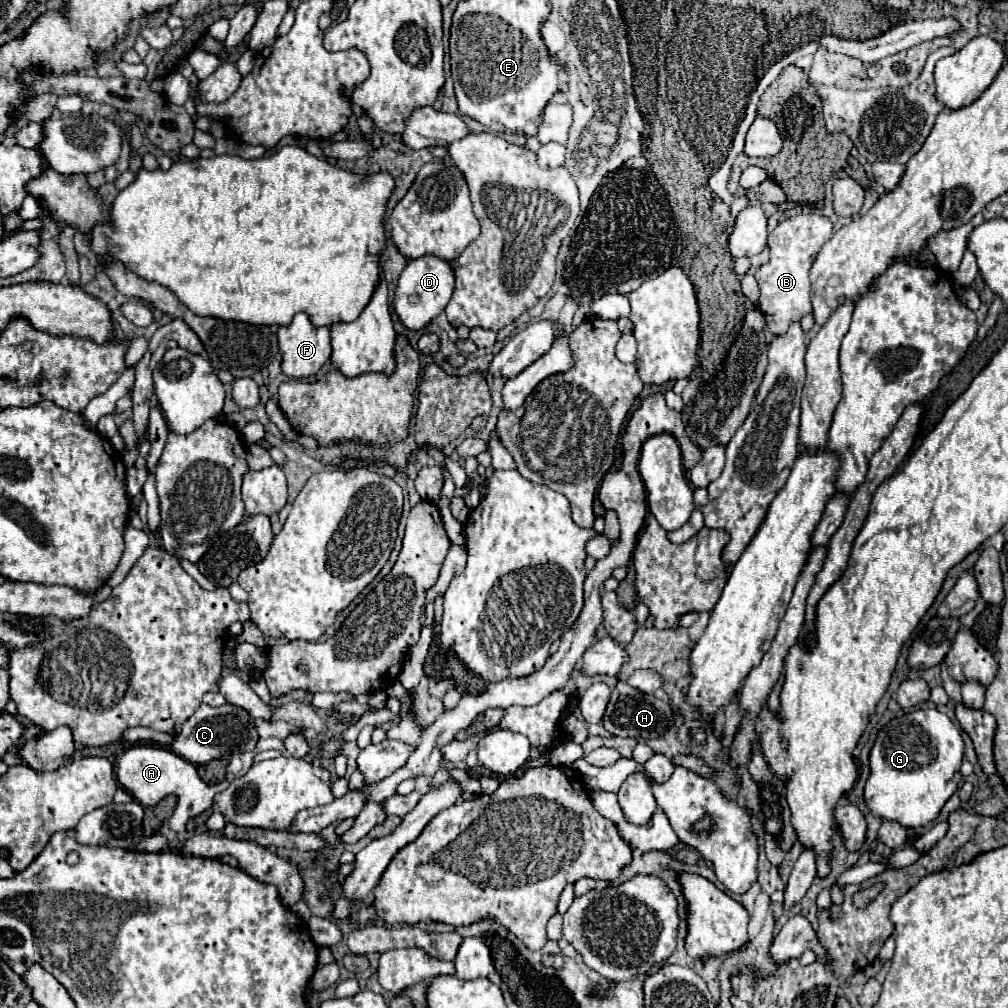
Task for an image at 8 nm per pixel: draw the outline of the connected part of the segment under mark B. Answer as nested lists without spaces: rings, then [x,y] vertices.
[[[801,213],[797,217],[789,217],[783,223],[779,223],[775,231],[769,235],[771,259],[767,265],[757,269],[755,279],[759,281],[759,287],[761,287],[757,309],[765,315],[773,335],[785,333],[791,321],[799,321],[803,315],[811,313],[809,271],[819,249],[823,247],[825,241],[831,239],[831,235],[833,235],[833,223],[827,217],[817,213],[811,213],[811,215]]]

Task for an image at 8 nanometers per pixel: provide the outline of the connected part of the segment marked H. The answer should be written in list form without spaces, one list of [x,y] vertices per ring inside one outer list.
[[[619,681],[611,693],[611,701],[603,717],[603,727],[613,737],[633,737],[633,739],[643,739],[643,741],[657,739],[675,727],[673,707],[669,705],[669,701],[661,701],[655,695],[641,693],[633,689],[631,685],[627,685],[625,681]]]

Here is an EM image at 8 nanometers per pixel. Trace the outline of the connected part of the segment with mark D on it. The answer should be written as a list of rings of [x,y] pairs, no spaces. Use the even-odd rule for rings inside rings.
[[[419,257],[413,259],[401,273],[399,285],[395,289],[393,309],[399,315],[399,321],[409,331],[419,331],[427,327],[447,305],[453,293],[453,269],[447,261],[439,257]]]

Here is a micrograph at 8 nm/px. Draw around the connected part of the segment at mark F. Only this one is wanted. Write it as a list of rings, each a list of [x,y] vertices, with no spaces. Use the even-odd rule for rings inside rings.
[[[299,313],[289,327],[279,327],[279,351],[283,355],[281,371],[291,379],[307,379],[331,357],[329,327],[313,327],[305,313]]]

